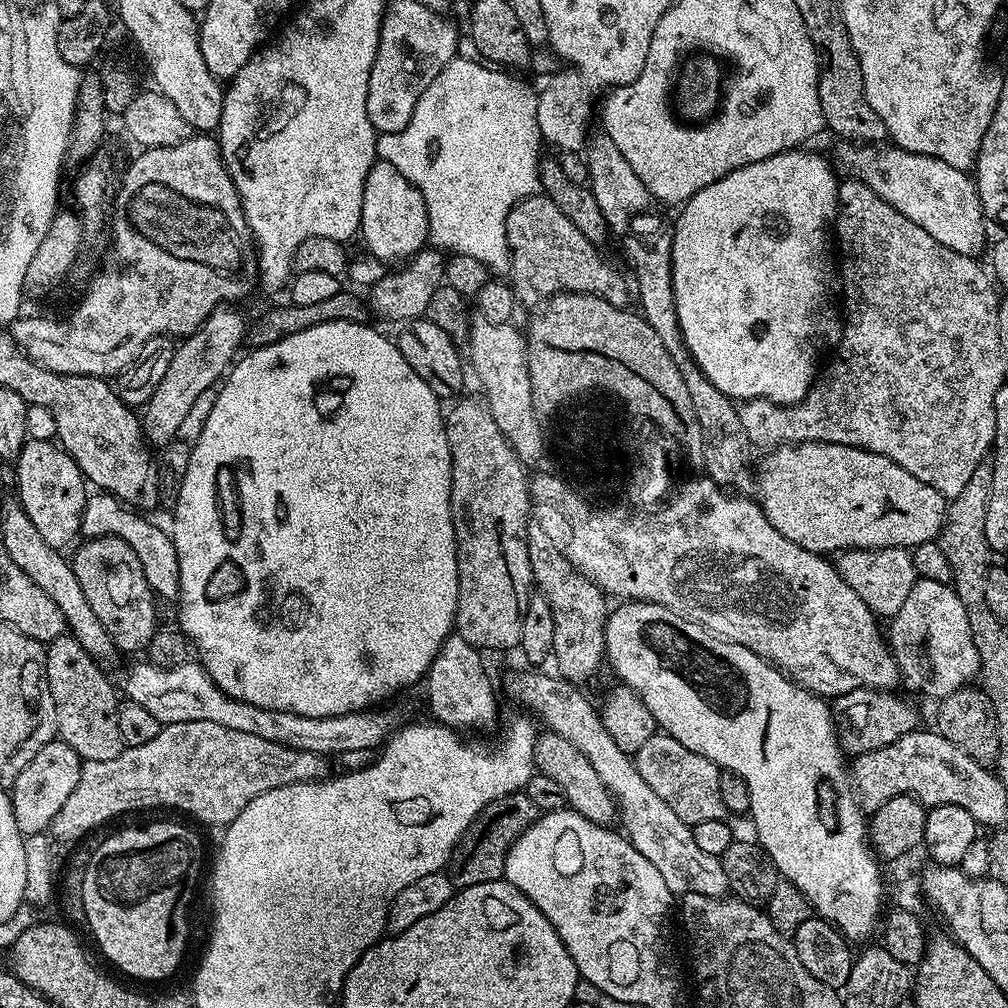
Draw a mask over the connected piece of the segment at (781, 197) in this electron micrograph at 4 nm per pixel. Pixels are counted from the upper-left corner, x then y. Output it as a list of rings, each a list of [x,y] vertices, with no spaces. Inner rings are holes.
[[[785,150],[783,152],[776,152],[772,156],[767,156],[764,160],[759,160],[753,164],[742,166],[738,170],[734,170],[730,174],[726,174],[720,180],[716,180],[710,186],[706,186],[702,190],[698,190],[689,198],[686,203],[679,209],[680,217],[676,220],[676,229],[671,229],[672,236],[672,270],[673,270],[673,296],[674,306],[677,308],[678,326],[681,330],[681,338],[688,349],[689,355],[695,361],[697,367],[705,376],[708,377],[718,390],[725,393],[731,398],[749,398],[760,397],[762,399],[772,400],[776,405],[794,405],[799,403],[804,395],[808,392],[808,387],[811,386],[812,381],[818,375],[818,363],[816,364],[816,355],[820,352],[820,347],[823,346],[827,340],[831,342],[839,341],[840,333],[842,331],[842,320],[836,317],[836,308],[832,305],[832,279],[835,281],[838,276],[838,268],[834,263],[832,265],[832,248],[834,252],[834,240],[830,235],[830,229],[833,227],[834,221],[838,215],[838,205],[840,203],[840,184],[836,176],[832,173],[832,168],[828,165],[828,160],[824,156],[819,156],[816,152],[804,152],[808,150]]]

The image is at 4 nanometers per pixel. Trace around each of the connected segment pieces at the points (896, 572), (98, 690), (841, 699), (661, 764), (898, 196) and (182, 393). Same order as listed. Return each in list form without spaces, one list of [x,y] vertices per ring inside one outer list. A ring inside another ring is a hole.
[[[880,548],[880,549],[849,549],[842,551],[835,557],[834,563],[838,574],[846,582],[846,586],[850,586],[850,590],[854,590],[854,594],[858,594],[858,598],[862,598],[862,602],[866,602],[866,606],[877,618],[891,618],[898,614],[898,610],[902,610],[902,602],[906,602],[906,597],[910,595],[910,590],[916,585],[918,575],[914,566],[914,558],[911,551],[907,548]]]
[[[71,634],[54,638],[46,646],[44,669],[56,707],[59,739],[65,740],[78,753],[81,761],[110,762],[110,758],[118,758],[126,746],[116,725],[117,689],[96,664],[99,664],[97,657],[91,656]]]
[[[855,688],[846,694],[835,697],[831,701],[832,721],[836,724],[836,737],[840,739],[840,748],[845,757],[855,758],[862,754],[870,754],[870,750],[882,750],[882,746],[890,746],[890,742],[898,742],[907,732],[917,731],[916,712],[892,690],[883,688]]]
[[[655,734],[643,742],[640,749],[634,753],[636,769],[642,774],[642,779],[682,818],[682,822],[694,825],[698,822],[723,820],[726,813],[722,802],[720,789],[721,769],[717,768],[710,758],[702,758],[702,754],[694,754],[694,750],[686,750],[682,742],[678,742],[667,734]]]
[[[844,142],[839,146],[841,148],[837,150],[836,156],[842,167],[852,168],[851,179],[860,180],[870,186],[870,190],[874,190],[878,198],[910,218],[914,226],[922,226],[922,230],[926,230],[926,234],[930,234],[934,242],[942,242],[942,246],[973,258],[979,257],[983,248],[985,251],[990,240],[987,228],[989,225],[986,223],[984,208],[980,205],[980,192],[976,188],[976,181],[965,169],[950,166],[947,162],[942,162],[942,158],[930,158],[926,154],[916,154],[895,146],[877,146],[872,142]]]
[[[232,306],[217,308],[193,336],[185,336],[177,343],[180,345],[175,345],[170,366],[166,366],[166,375],[142,409],[144,439],[149,445],[163,446],[177,439],[183,420],[193,415],[195,408],[192,407],[199,402],[200,395],[232,367],[241,351],[240,343],[244,338],[246,340],[244,316],[234,309]]]

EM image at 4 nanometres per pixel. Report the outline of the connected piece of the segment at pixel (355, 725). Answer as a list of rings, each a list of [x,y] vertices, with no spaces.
[[[147,662],[132,664],[124,672],[118,688],[127,699],[138,702],[160,725],[178,722],[218,722],[218,726],[230,726],[230,730],[242,730],[245,734],[258,734],[266,742],[285,744],[287,748],[310,750],[320,756],[335,758],[343,752],[368,752],[379,749],[384,741],[405,723],[406,717],[392,708],[347,712],[341,716],[310,718],[286,710],[266,710],[250,706],[230,698],[208,676],[203,664],[189,662],[173,668],[159,668]]]

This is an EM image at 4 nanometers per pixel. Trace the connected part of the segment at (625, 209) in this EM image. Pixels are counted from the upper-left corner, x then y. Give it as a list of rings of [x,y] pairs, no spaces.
[[[603,132],[596,133],[585,145],[584,159],[587,164],[589,188],[602,211],[602,216],[608,224],[609,231],[622,238],[631,234],[634,216],[646,211],[651,203],[651,196],[630,166],[622,152],[618,150],[614,140]]]

